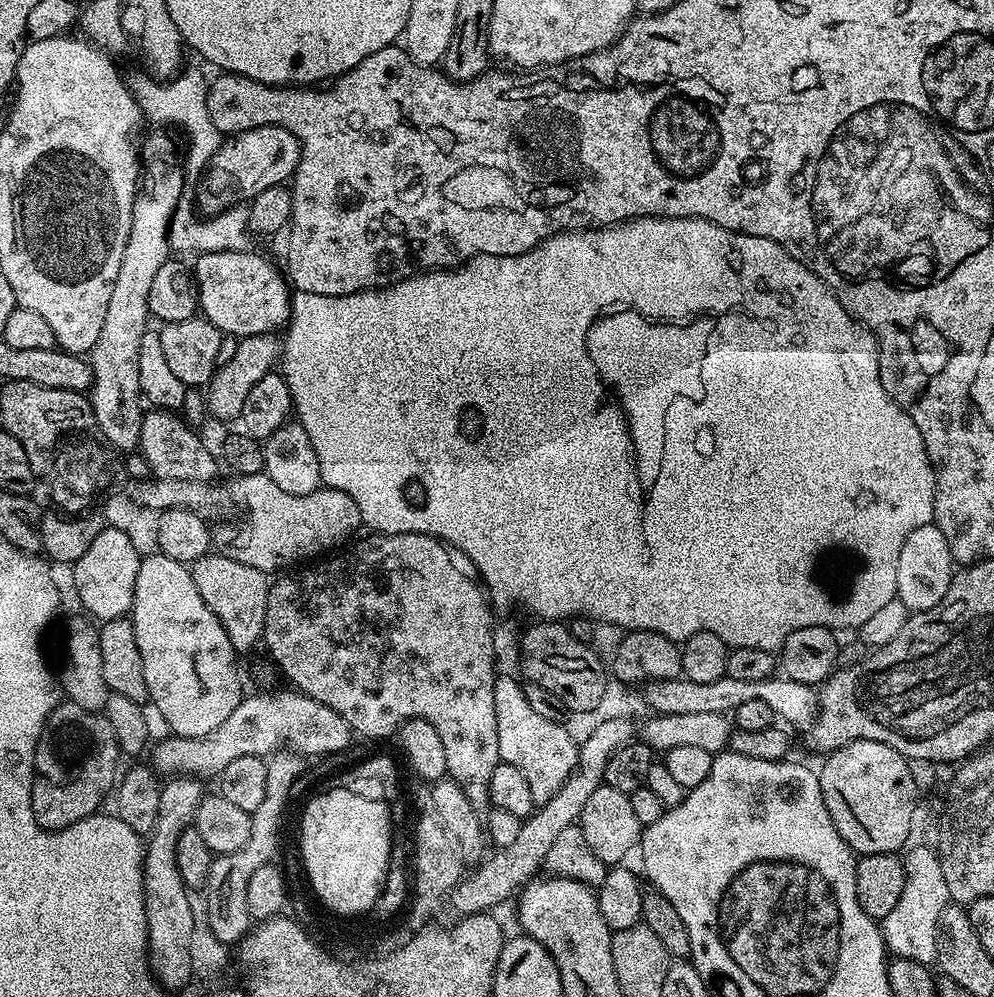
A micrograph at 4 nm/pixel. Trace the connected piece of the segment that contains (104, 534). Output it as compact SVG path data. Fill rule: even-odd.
M106 526L90 542L90 550L82 554L71 565L72 584L76 587L76 596L89 617L97 621L118 620L127 617L134 602L134 582L138 578L138 566L142 555L134 548L134 543L120 529Z

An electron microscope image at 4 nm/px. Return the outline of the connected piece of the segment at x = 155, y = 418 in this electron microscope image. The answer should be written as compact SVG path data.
M148 410L144 413L139 455L146 458L149 473L157 480L184 478L198 482L212 482L217 479L218 456L200 441L200 436L184 420L179 420L175 411Z

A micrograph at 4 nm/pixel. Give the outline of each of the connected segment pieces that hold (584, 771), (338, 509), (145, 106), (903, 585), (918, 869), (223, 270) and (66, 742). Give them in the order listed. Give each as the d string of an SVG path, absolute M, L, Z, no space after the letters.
M620 718L602 721L597 726L588 740L579 745L575 769L571 772L570 778L566 778L562 790L558 790L558 794L554 794L554 798L550 798L550 802L539 805L536 811L521 823L512 845L496 848L493 856L477 872L469 871L452 889L450 904L452 900L454 911L460 912L461 917L466 917L472 916L476 912L496 910L492 908L498 907L503 900L510 899L509 901L511 901L520 889L539 873L536 871L544 868L546 853L550 851L551 844L558 838L558 833L566 830L566 826L579 821L582 806L586 806L590 794L594 794L594 790L598 790L604 784L606 762L618 749L631 743L634 736L632 724L631 719Z
M263 472L236 476L233 481L230 485L231 499L244 507L244 513L237 524L228 522L215 529L212 548L219 555L234 558L234 562L242 562L259 572L276 574L321 554L331 553L347 545L357 535L355 532L361 531L360 511L354 498L337 488L324 486L309 496L295 496L274 486Z
M185 67L179 74L161 82L153 78L147 71L127 73L124 85L136 100L137 109L152 124L173 124L188 135L188 164L189 173L203 173L212 160L212 156L220 148L222 133L210 118L208 109L209 77L204 77L196 68Z
M934 522L920 526L907 535L902 550L899 551L895 570L897 599L900 599L911 613L934 609L947 599L954 582L954 561L946 536Z
M916 846L907 849L904 856L904 872L907 880L898 905L880 922L885 947L895 956L910 958L920 964L931 965L937 956L937 924L951 900L943 877L939 853L932 847Z
M252 251L202 252L195 257L194 283L199 311L221 334L237 338L276 334L291 317L294 296L285 273Z
M61 702L48 715L36 743L36 773L32 775L35 823L44 830L68 830L71 824L94 815L100 803L107 796L109 799L117 783L116 767L120 760L122 753L114 738L114 730L110 730L110 722L103 714L71 702Z

